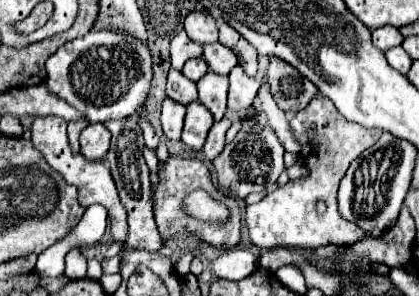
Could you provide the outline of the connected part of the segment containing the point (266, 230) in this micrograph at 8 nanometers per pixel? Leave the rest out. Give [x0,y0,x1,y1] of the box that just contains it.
[246,95,382,249]

